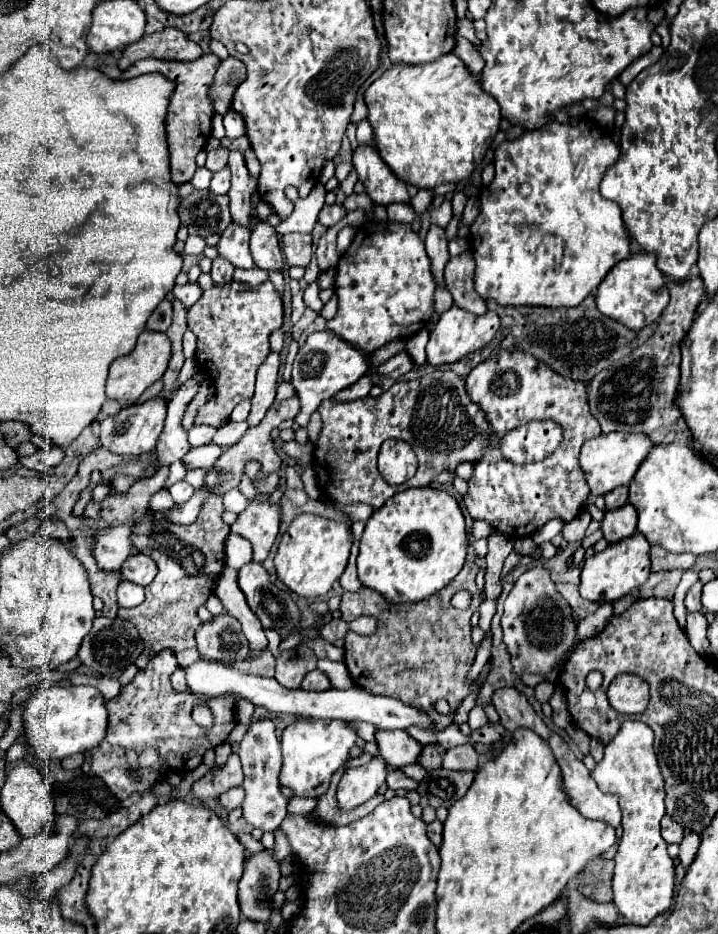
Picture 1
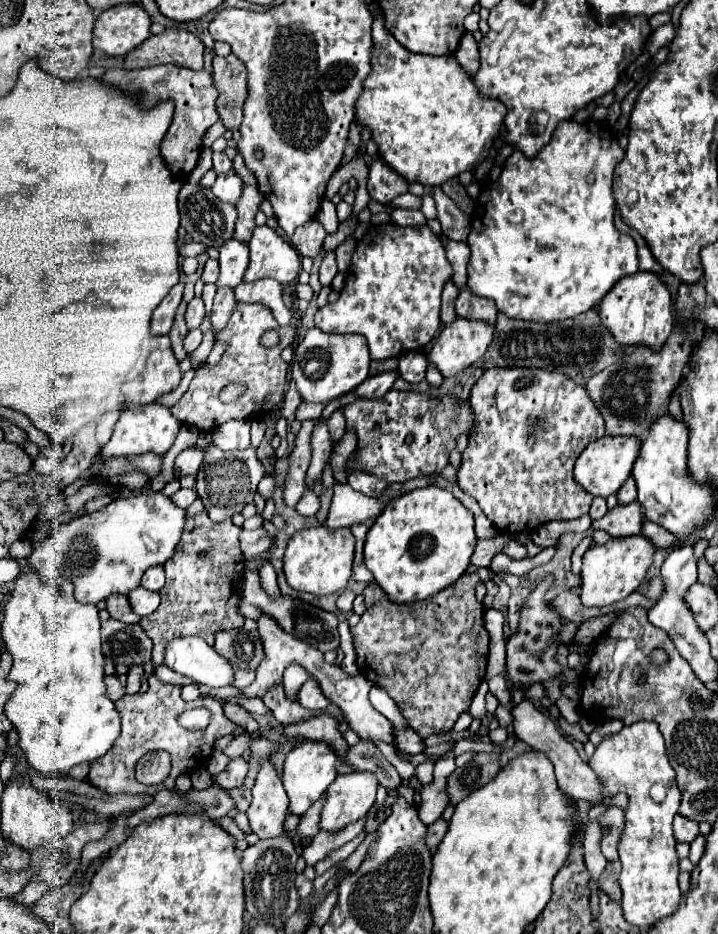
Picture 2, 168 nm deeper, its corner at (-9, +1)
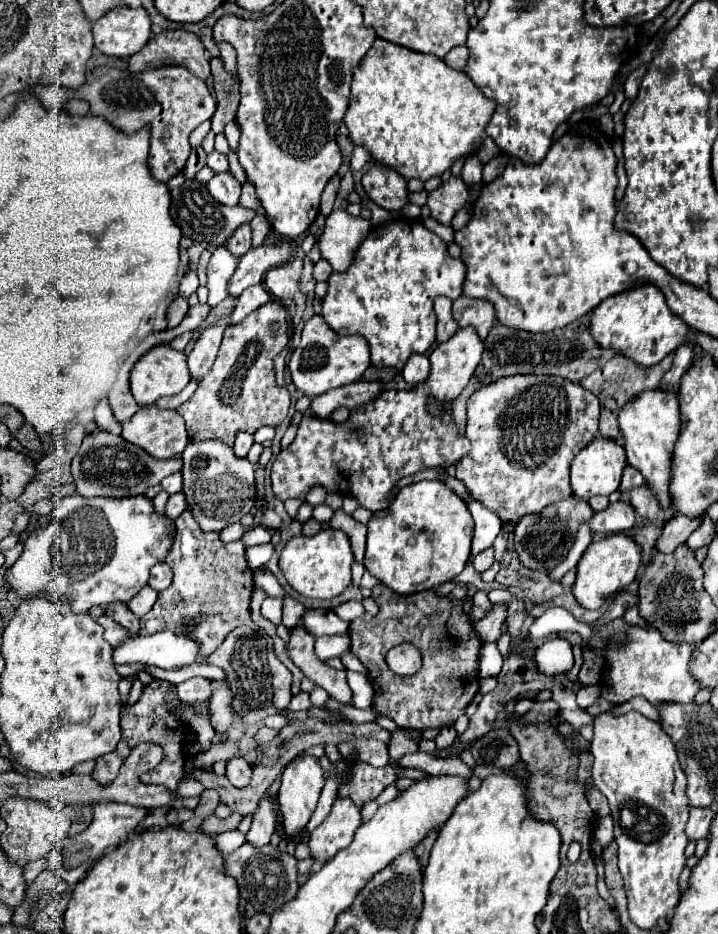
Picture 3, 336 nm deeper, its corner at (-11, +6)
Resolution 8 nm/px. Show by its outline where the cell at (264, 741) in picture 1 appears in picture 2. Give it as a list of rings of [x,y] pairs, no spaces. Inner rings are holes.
[[[264,760],[258,772],[256,784],[252,788],[252,804],[246,810],[246,816],[250,820],[250,830],[262,840],[280,836],[284,832],[288,796],[272,760]]]

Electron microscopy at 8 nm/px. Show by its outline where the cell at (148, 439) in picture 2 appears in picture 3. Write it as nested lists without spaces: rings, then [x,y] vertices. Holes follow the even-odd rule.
[[[156,405],[142,407],[130,421],[124,421],[122,437],[156,459],[178,457],[190,441],[182,417],[176,411],[160,409]]]

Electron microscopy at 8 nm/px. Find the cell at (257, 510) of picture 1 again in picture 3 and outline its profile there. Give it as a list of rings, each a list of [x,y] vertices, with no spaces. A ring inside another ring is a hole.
[[[252,527],[250,531],[246,531],[246,535],[242,537],[242,543],[246,547],[252,547],[252,545],[262,545],[262,543],[270,543],[270,531],[264,529],[264,527]]]

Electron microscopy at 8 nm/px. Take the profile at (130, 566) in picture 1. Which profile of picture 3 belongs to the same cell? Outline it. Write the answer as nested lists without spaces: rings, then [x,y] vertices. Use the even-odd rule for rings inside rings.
[[[158,563],[152,567],[150,571],[150,581],[148,585],[156,591],[164,591],[168,585],[172,583],[172,569],[168,567],[168,563]]]

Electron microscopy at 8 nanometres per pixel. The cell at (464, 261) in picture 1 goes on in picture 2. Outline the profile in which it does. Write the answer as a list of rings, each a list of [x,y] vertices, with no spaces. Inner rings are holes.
[[[464,288],[456,298],[456,314],[466,320],[484,320],[488,324],[494,324],[498,310],[492,300],[474,296],[468,288]]]

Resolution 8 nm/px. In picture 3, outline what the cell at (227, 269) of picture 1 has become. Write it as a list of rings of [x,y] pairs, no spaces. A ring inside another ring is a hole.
[[[220,317],[200,333],[192,353],[188,355],[188,369],[194,379],[200,381],[210,371],[210,367],[216,359],[222,335],[228,329],[228,325],[230,325],[228,317]]]

